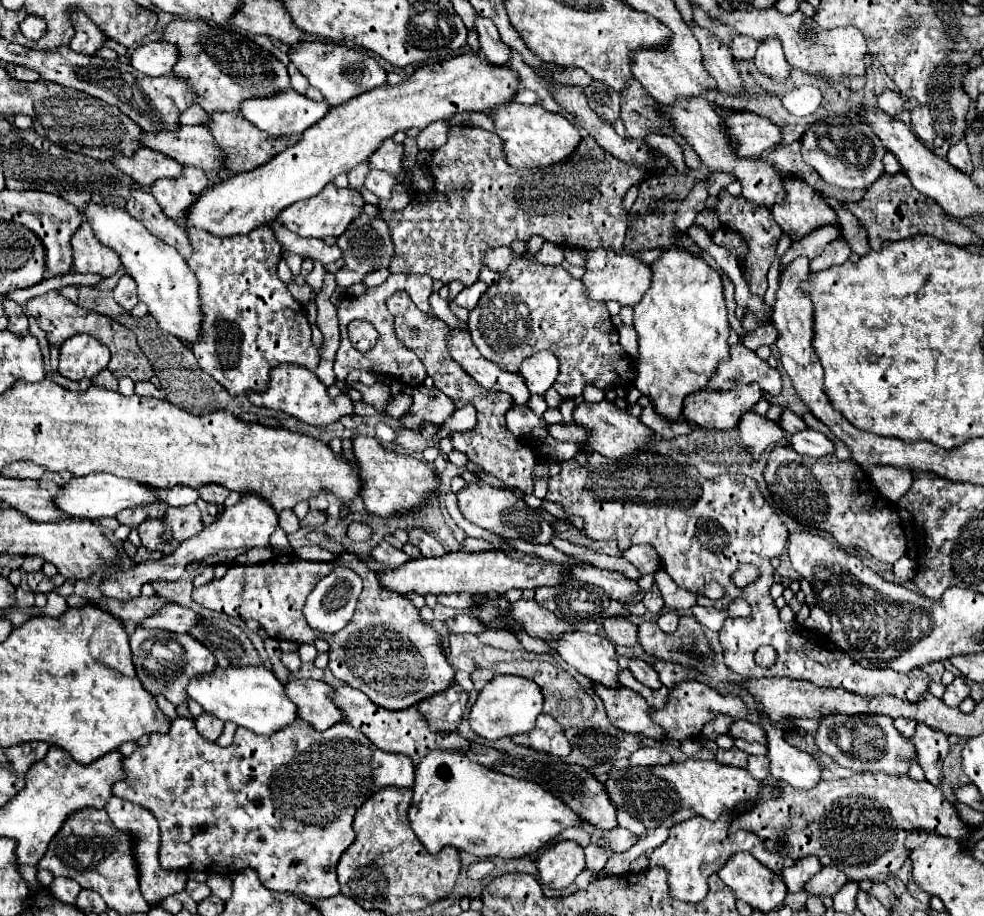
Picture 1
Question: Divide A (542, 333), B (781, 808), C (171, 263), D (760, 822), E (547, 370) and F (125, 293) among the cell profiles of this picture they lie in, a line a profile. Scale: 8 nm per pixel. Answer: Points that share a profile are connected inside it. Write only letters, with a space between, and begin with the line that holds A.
A
B D
C
E
F

